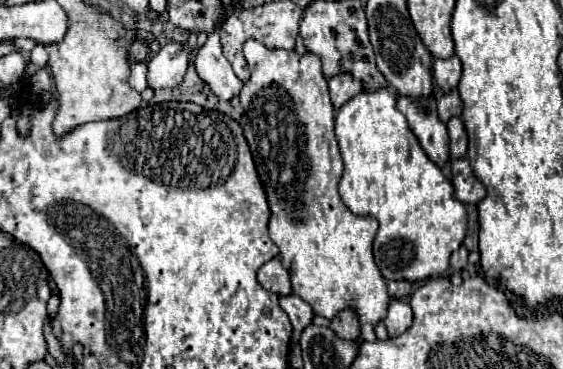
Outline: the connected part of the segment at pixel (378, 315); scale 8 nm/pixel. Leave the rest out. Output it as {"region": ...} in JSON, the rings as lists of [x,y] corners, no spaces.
{"region":[[[250,39],[246,41],[246,61],[252,75],[240,93],[240,105],[248,117],[244,123],[244,137],[266,191],[270,205],[270,239],[278,245],[280,261],[290,271],[292,293],[310,303],[314,315],[326,319],[336,317],[342,309],[354,309],[360,317],[362,339],[376,341],[374,327],[386,317],[390,303],[386,281],[382,281],[384,277],[372,257],[378,221],[354,215],[338,195],[338,181],[344,167],[334,135],[334,107],[330,103],[328,81],[322,75],[320,59],[312,53],[296,55],[296,51],[266,49],[262,43]]]}

